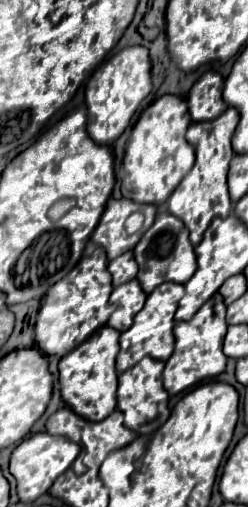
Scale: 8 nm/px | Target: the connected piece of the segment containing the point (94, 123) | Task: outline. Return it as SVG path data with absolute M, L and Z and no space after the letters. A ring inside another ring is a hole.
M142 45L124 47L110 59L106 59L86 83L86 107L88 107L88 133L100 145L112 145L128 127L140 101L152 91L150 57Z

